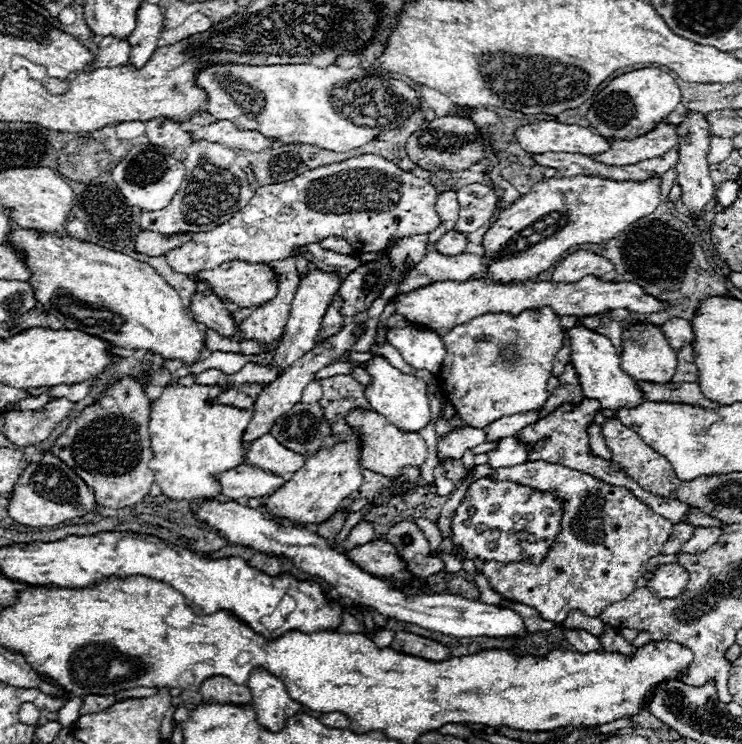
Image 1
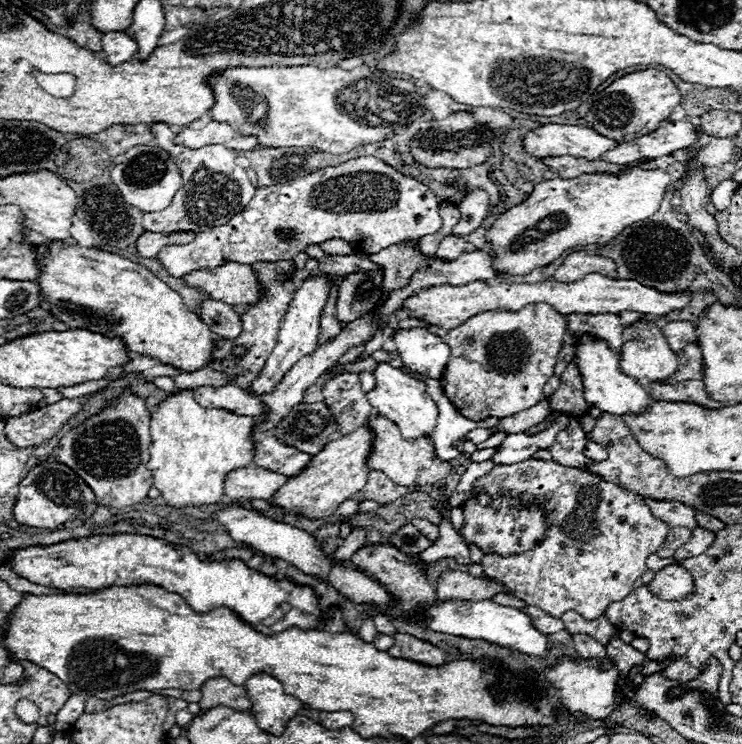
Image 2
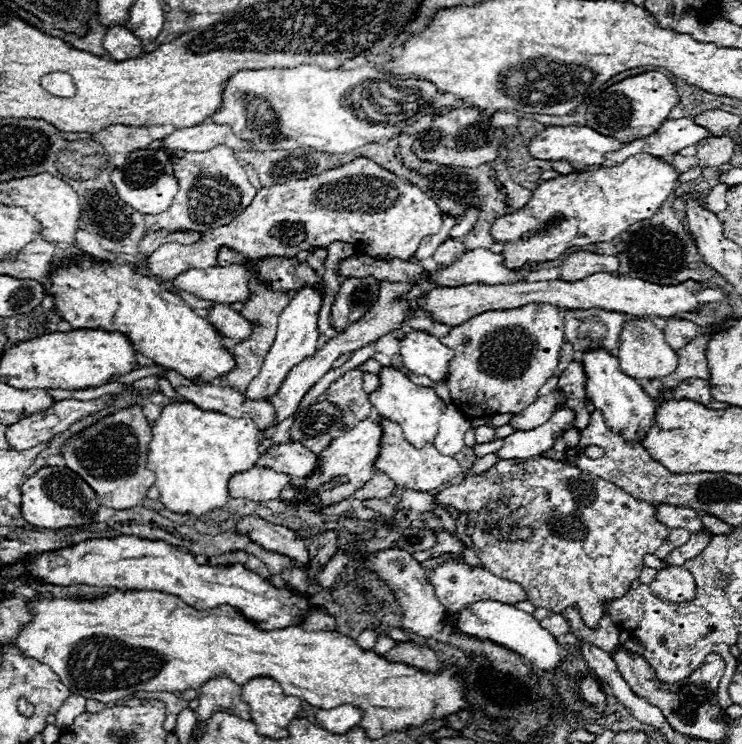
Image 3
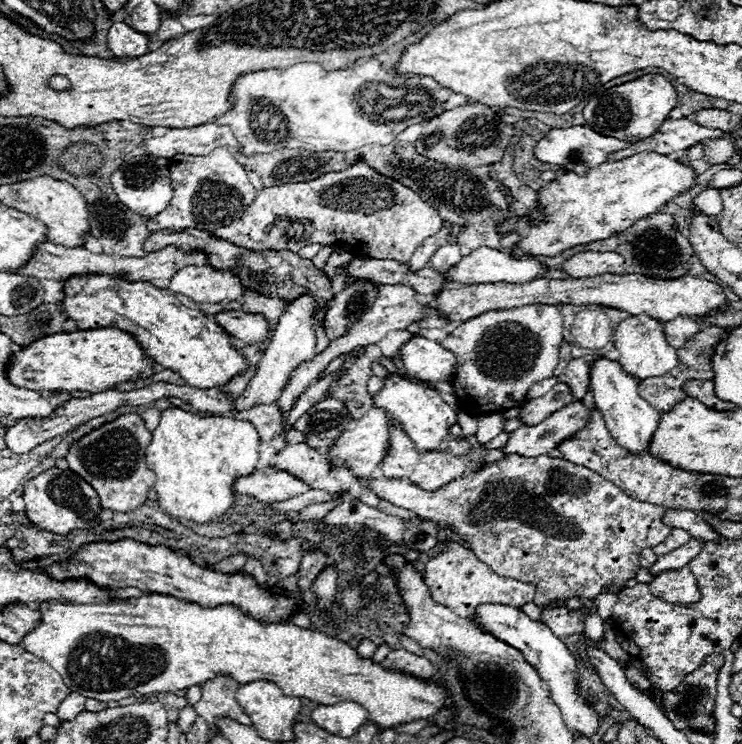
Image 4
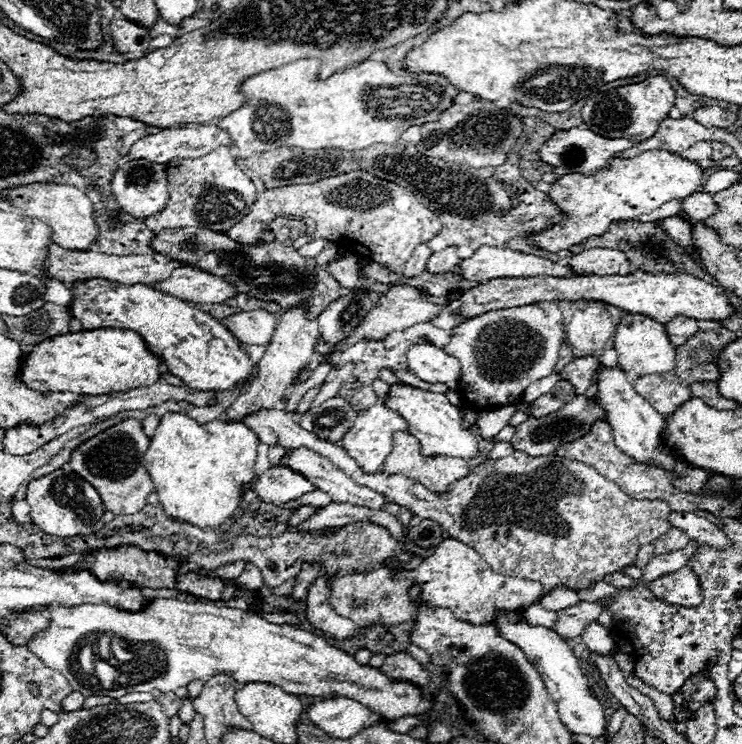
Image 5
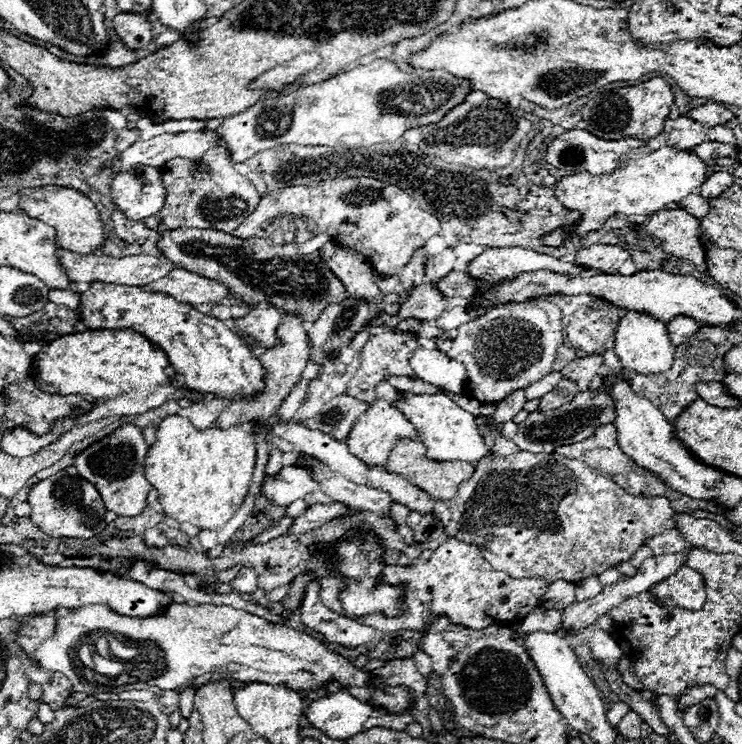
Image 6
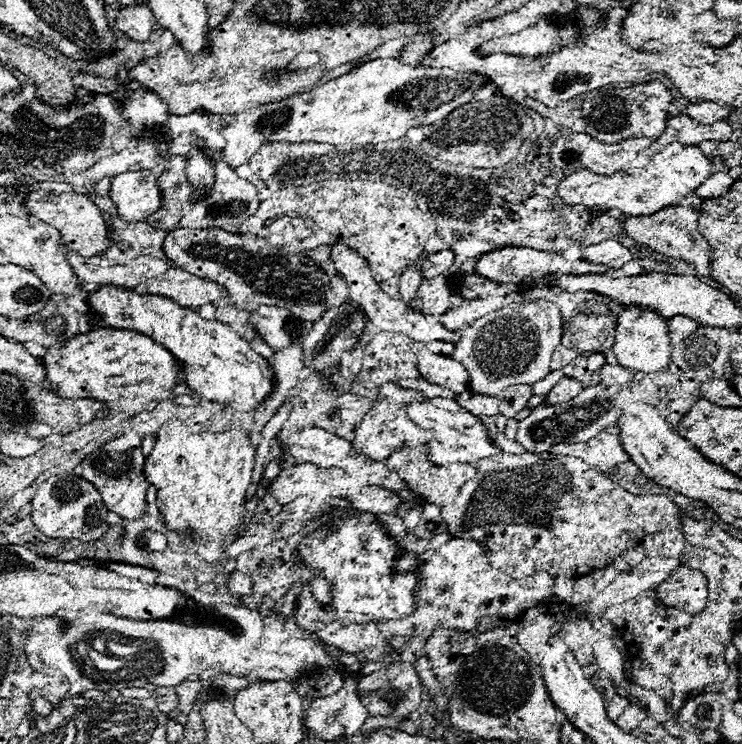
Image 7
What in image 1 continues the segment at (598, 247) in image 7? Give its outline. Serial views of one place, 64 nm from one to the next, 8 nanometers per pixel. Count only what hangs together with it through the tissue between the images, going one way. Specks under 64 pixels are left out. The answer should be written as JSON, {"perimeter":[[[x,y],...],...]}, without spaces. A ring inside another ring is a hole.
{"perimeter":[[[578,250],[570,256],[566,256],[552,272],[552,282],[576,282],[582,276],[598,276],[602,278],[612,270],[612,262],[592,254],[588,250]]]}

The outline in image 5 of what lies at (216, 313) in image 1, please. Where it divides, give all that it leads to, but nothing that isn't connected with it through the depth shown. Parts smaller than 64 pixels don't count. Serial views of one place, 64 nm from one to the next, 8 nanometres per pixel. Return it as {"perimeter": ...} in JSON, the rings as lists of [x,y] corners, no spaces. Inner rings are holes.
{"perimeter":[[[266,310],[232,314],[222,322],[228,326],[228,330],[240,342],[258,344],[258,346],[266,346],[272,340],[272,334],[274,334],[274,328],[276,328],[276,316],[266,312]]]}

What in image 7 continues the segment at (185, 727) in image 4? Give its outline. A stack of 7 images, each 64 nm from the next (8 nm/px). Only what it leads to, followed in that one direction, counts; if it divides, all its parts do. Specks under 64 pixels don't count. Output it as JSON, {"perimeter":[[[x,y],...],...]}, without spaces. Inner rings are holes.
{"perimeter":[[[190,678],[190,680],[184,680],[180,686],[176,686],[176,692],[178,692],[178,710],[182,714],[188,714],[192,710],[192,704],[196,702],[196,696],[200,694],[202,690],[202,684],[198,678]]]}

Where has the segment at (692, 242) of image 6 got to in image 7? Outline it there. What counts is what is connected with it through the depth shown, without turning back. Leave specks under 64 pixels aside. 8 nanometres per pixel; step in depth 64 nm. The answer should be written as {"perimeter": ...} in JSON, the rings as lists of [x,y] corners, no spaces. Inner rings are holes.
{"perimeter":[[[668,206],[668,208],[662,208],[660,212],[652,212],[652,216],[628,218],[628,220],[624,220],[624,228],[632,240],[636,240],[640,244],[648,244],[666,256],[682,258],[682,260],[690,262],[698,274],[710,276],[710,258],[712,258],[714,250],[700,236],[698,214],[692,212],[690,206]]]}

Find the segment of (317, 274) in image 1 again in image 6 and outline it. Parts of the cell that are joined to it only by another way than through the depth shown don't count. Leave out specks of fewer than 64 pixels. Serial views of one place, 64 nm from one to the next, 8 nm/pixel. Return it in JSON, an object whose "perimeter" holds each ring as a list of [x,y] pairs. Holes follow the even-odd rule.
{"perimeter":[[[286,314],[282,320],[280,320],[280,326],[278,326],[278,332],[276,332],[276,338],[278,338],[278,344],[268,348],[262,356],[260,356],[260,362],[264,364],[264,388],[260,392],[256,392],[254,396],[250,398],[236,398],[216,420],[216,426],[220,428],[230,428],[230,426],[236,426],[236,424],[242,424],[242,422],[266,422],[270,420],[280,402],[286,398],[286,394],[298,384],[300,380],[300,374],[310,358],[310,344],[308,344],[308,334],[304,332],[302,328],[302,320],[294,314]]]}

